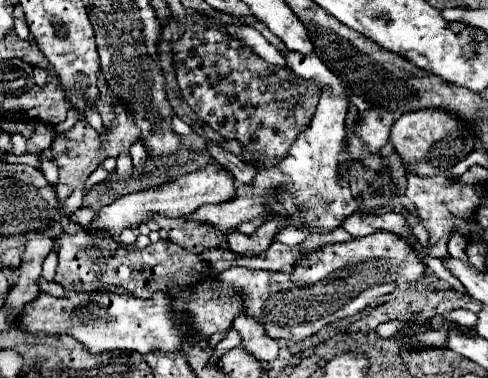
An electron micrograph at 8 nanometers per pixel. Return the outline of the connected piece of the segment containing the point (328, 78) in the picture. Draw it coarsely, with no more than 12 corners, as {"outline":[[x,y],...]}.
{"outline":[[282,50],[286,66],[332,94],[344,92],[336,74],[316,54]]}

